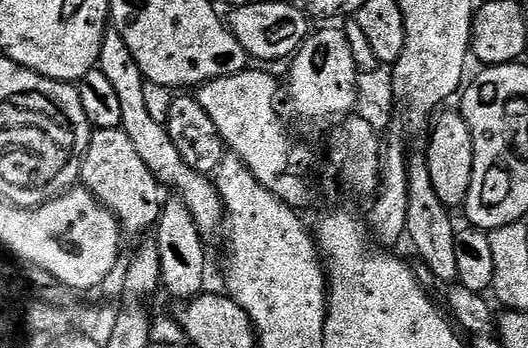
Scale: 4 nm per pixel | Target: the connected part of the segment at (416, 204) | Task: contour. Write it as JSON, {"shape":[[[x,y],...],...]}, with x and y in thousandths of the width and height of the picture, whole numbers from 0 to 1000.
{"shape":[[[780,437],[771,454],[771,523],[775,526],[775,618],[771,621],[769,690],[778,690],[786,739],[813,761],[826,802],[835,813],[867,810],[866,710],[862,672],[866,647],[854,638],[856,603],[828,560],[820,514],[813,514],[807,437]]]}

